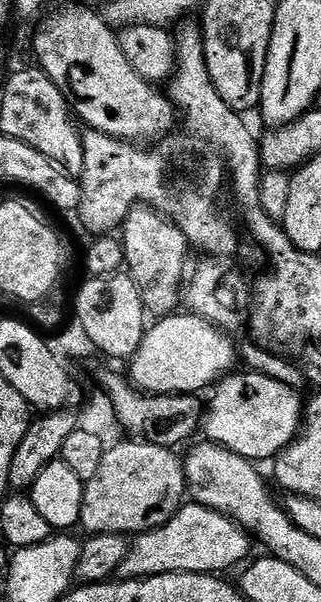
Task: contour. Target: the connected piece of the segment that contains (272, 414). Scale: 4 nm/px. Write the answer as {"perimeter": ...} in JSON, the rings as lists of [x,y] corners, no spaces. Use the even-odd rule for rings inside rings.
{"perimeter":[[[228,373],[214,384],[210,392],[211,403],[206,404],[205,418],[201,424],[202,430],[207,430],[206,438],[212,443],[229,449],[241,457],[252,461],[259,459],[274,460],[276,455],[288,447],[298,436],[305,422],[305,403],[301,398],[300,392],[294,391],[289,385],[281,385],[281,381],[273,381],[273,377],[265,377],[254,373],[242,373],[235,375]]]}

